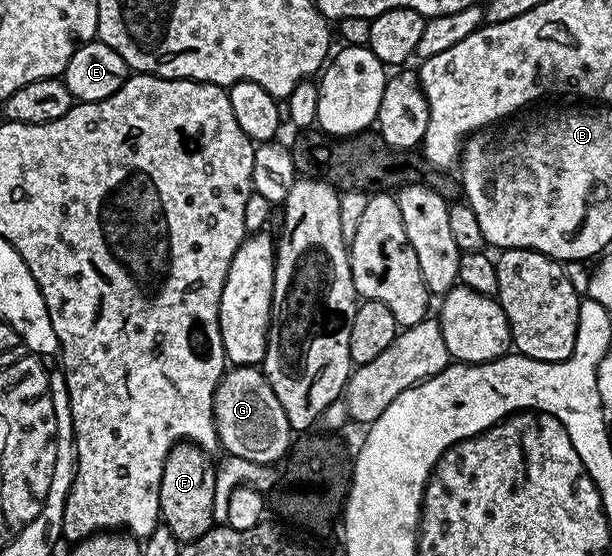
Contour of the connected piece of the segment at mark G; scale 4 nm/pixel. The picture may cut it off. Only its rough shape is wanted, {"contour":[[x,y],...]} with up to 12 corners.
{"contour":[[225,369],[214,396],[221,449],[275,465],[291,426],[263,369]]}

